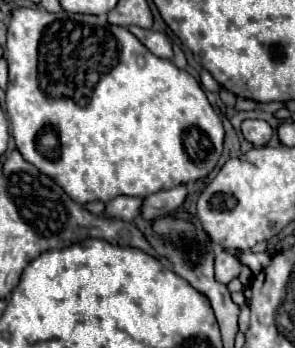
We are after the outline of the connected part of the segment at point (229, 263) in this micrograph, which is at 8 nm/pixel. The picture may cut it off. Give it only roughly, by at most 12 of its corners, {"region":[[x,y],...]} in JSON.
{"region":[[228,251],[216,255],[216,279],[228,283],[240,275],[242,263]]}

